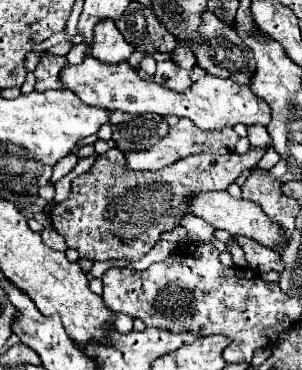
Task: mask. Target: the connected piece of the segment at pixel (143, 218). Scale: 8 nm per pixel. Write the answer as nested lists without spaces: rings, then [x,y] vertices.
[[[251,147],[243,155],[201,153],[183,157],[159,171],[129,171],[125,169],[123,153],[111,149],[87,173],[71,181],[69,197],[51,207],[51,225],[85,259],[107,261],[129,257],[137,261],[149,253],[163,231],[171,231],[185,217],[185,197],[201,191],[225,191],[243,169],[257,167],[265,151]]]

